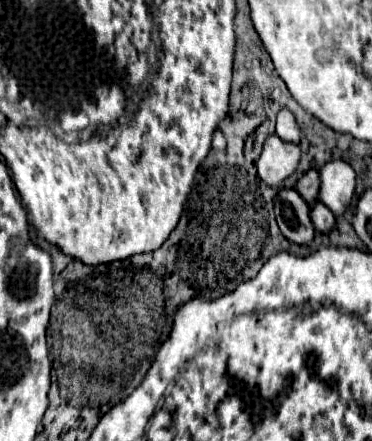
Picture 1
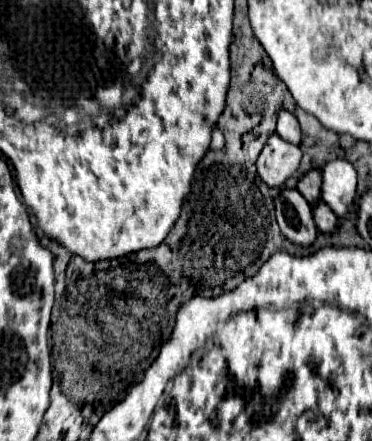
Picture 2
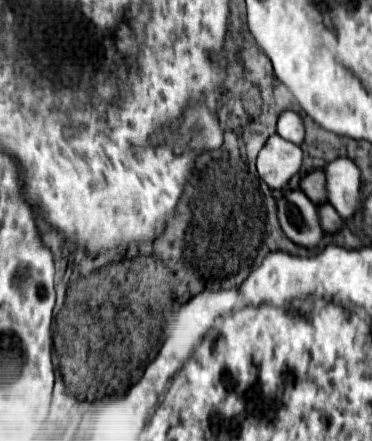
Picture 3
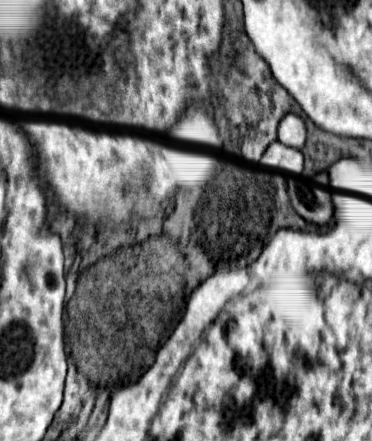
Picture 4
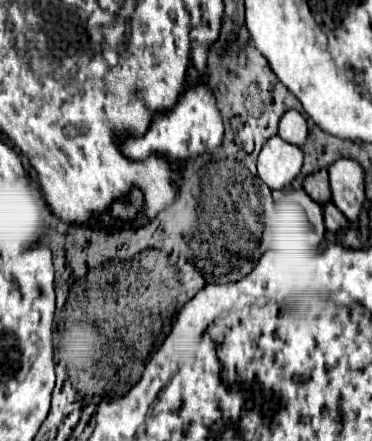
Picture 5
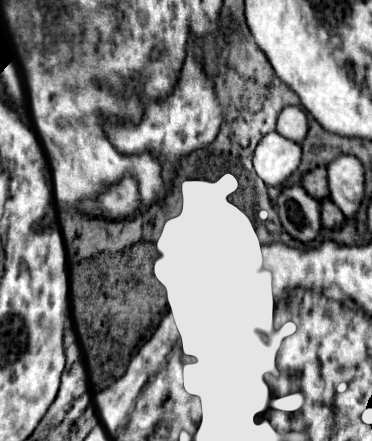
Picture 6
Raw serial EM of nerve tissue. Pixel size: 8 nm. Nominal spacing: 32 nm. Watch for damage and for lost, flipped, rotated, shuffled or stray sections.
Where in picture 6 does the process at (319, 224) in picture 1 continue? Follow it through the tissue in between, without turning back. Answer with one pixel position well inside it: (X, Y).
(333, 219)

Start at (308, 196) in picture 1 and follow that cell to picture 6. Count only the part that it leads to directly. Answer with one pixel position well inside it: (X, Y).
(317, 182)

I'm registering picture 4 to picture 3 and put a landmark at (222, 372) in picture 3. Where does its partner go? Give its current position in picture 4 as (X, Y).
(234, 357)

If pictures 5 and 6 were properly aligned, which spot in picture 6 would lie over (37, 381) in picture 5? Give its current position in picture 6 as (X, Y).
(45, 364)

